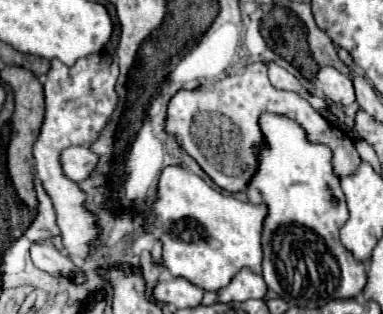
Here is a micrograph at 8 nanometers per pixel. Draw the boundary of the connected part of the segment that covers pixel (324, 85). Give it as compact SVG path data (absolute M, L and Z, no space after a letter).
M320 66L314 78L314 84L326 98L330 98L336 104L346 106L356 100L352 80L332 66Z

